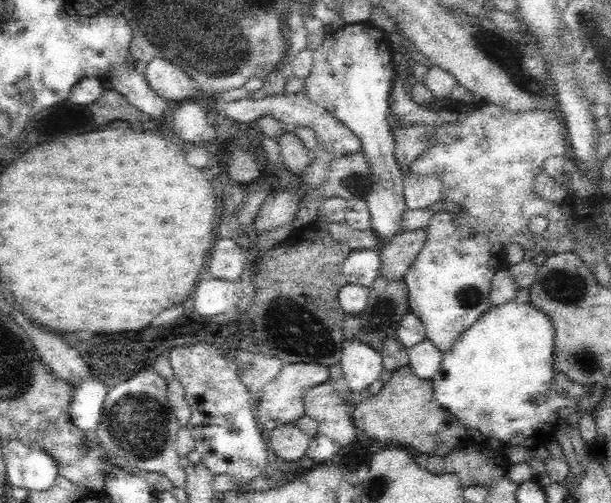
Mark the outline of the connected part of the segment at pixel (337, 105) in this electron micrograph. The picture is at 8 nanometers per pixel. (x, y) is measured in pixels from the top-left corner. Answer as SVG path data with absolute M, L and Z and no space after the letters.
M373 24L339 27L331 35L323 38L321 45L313 50L311 73L305 78L305 94L313 103L330 111L341 123L344 123L361 140L362 150L371 165L374 183L371 193L366 196L366 205L371 216L372 229L381 243L387 243L402 231L401 219L408 211L403 186L405 186L402 168L394 154L394 132L387 123L390 113L388 99L396 78L393 61L393 46L386 31Z

